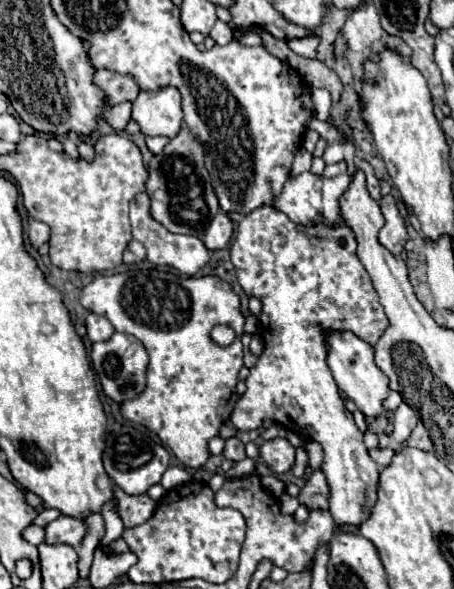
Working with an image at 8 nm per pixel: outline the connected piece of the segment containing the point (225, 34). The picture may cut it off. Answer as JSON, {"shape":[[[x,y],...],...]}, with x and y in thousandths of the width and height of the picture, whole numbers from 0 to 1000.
{"shape":[[[478,34],[478,37],[474,37],[474,44],[465,48],[460,61],[465,61],[478,75],[487,75],[487,78],[496,78],[496,75],[504,75],[504,71],[513,68],[509,48],[504,48],[496,37],[487,37],[487,34]]]}

